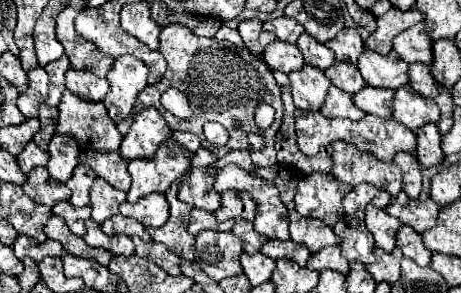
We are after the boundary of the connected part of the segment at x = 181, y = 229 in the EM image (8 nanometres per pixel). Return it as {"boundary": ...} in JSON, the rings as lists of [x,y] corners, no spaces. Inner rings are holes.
{"boundary":[[[183,178],[173,182],[165,194],[169,200],[169,206],[171,206],[171,216],[169,216],[167,224],[161,228],[149,228],[149,232],[155,242],[165,244],[169,250],[173,250],[175,254],[179,254],[185,260],[193,260],[195,238],[187,232],[187,222],[191,218],[191,206],[187,206],[185,202],[179,202],[179,198],[177,198],[177,190],[179,190],[181,182],[183,182]]]}

